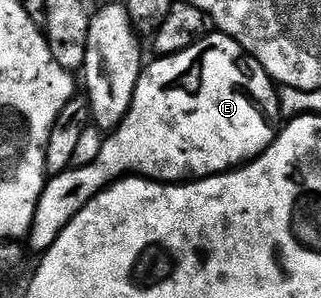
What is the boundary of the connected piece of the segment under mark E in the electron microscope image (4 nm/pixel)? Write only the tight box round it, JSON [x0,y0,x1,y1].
[27,32,283,256]

